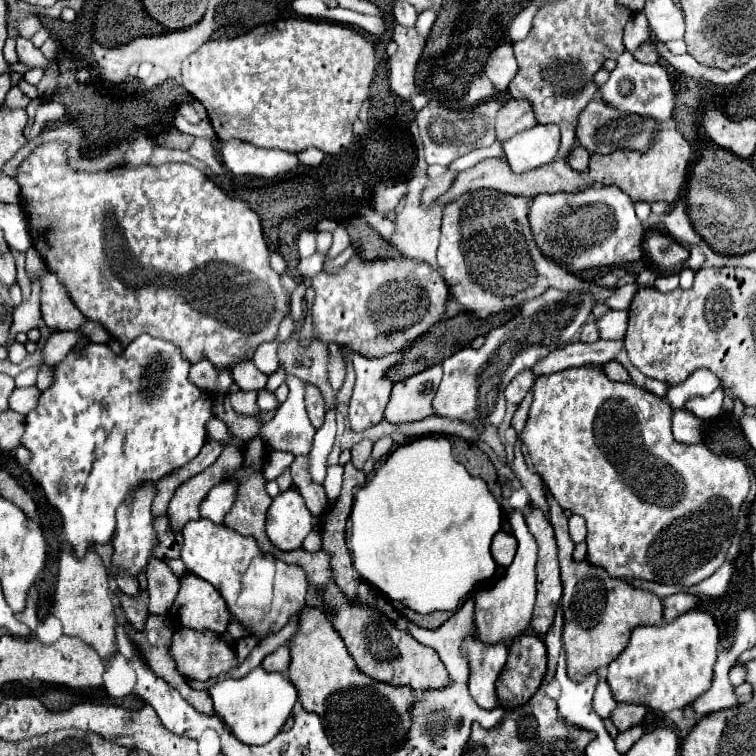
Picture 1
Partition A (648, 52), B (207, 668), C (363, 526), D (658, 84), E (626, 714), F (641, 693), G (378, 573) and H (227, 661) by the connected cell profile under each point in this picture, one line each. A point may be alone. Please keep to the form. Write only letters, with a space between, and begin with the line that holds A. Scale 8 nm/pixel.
A
B H
C G
D
E
F

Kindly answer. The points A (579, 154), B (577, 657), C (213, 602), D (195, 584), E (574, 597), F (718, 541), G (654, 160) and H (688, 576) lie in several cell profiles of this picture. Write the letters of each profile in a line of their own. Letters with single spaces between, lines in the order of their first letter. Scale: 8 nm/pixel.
A
B E
C D
F H
G

